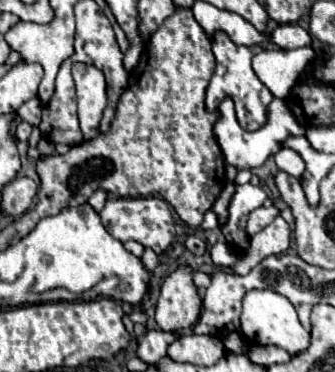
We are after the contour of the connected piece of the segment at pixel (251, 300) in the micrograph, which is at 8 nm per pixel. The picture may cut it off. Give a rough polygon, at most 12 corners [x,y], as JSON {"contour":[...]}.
{"contour":[[275,290],[243,298],[241,332],[291,356],[309,332],[293,304]]}

